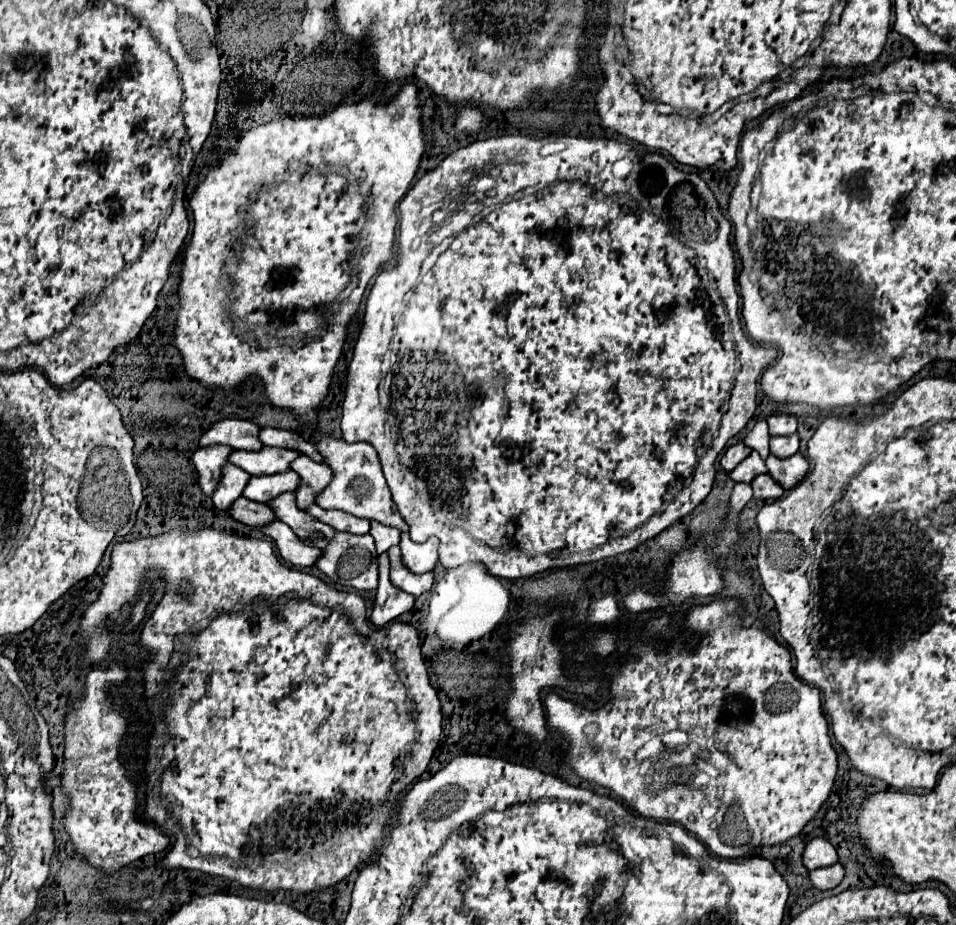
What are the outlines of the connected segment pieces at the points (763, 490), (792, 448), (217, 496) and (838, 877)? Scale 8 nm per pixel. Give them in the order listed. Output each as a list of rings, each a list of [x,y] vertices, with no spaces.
[[[769,474],[757,476],[757,478],[751,482],[751,486],[753,486],[755,498],[761,498],[761,500],[777,500],[777,498],[781,498],[783,492],[785,492]]]
[[[793,432],[789,436],[773,436],[771,438],[771,454],[785,458],[785,456],[793,456],[799,450],[799,434]]]
[[[225,464],[225,472],[221,472],[221,484],[217,484],[217,492],[213,492],[211,496],[215,508],[227,510],[241,496],[249,478],[251,476],[247,472],[241,472],[241,468]]]
[[[833,864],[827,868],[817,868],[809,872],[809,880],[813,884],[813,888],[817,890],[831,890],[835,888],[841,880],[843,880],[843,866],[841,864]]]

